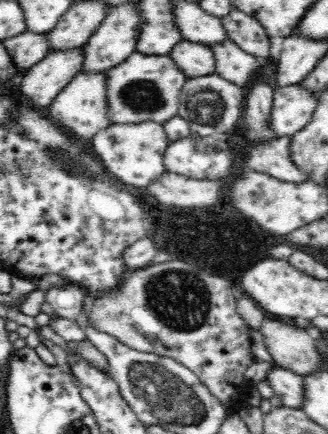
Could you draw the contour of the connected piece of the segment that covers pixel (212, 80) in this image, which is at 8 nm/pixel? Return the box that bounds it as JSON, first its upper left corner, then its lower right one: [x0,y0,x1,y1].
[177,72,246,137]

